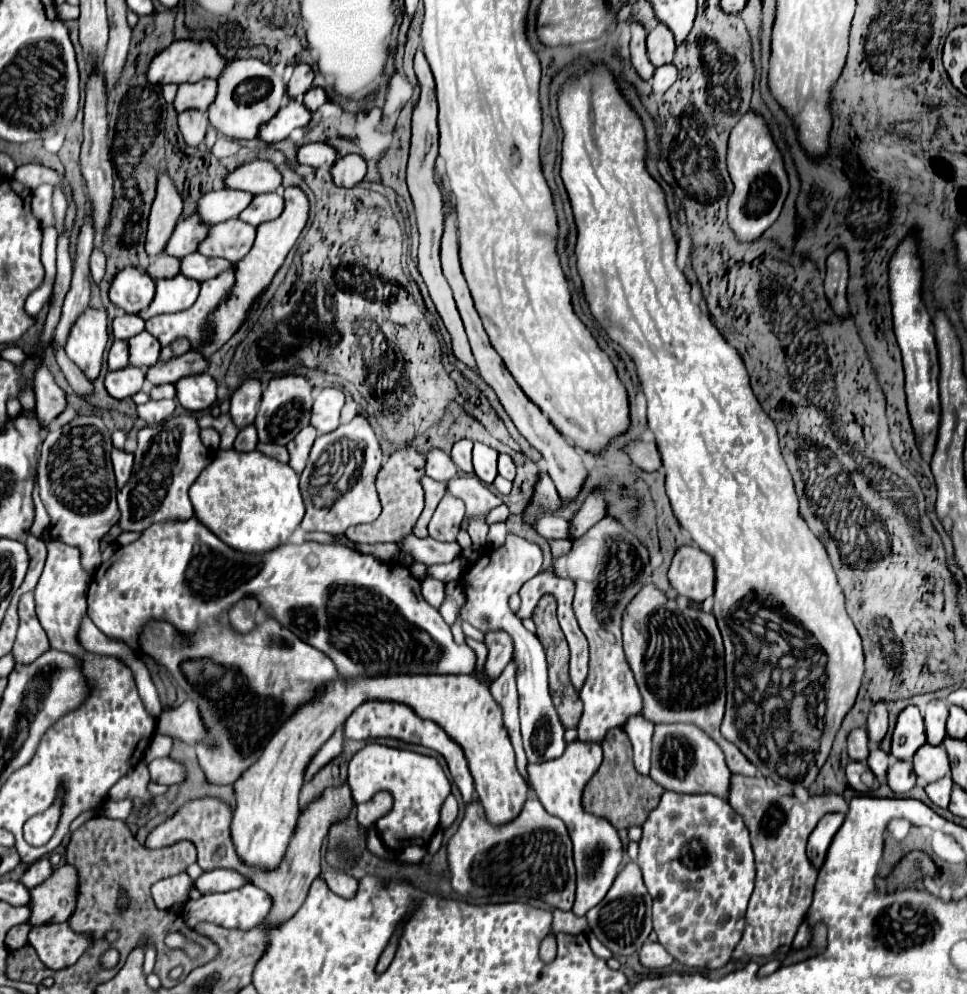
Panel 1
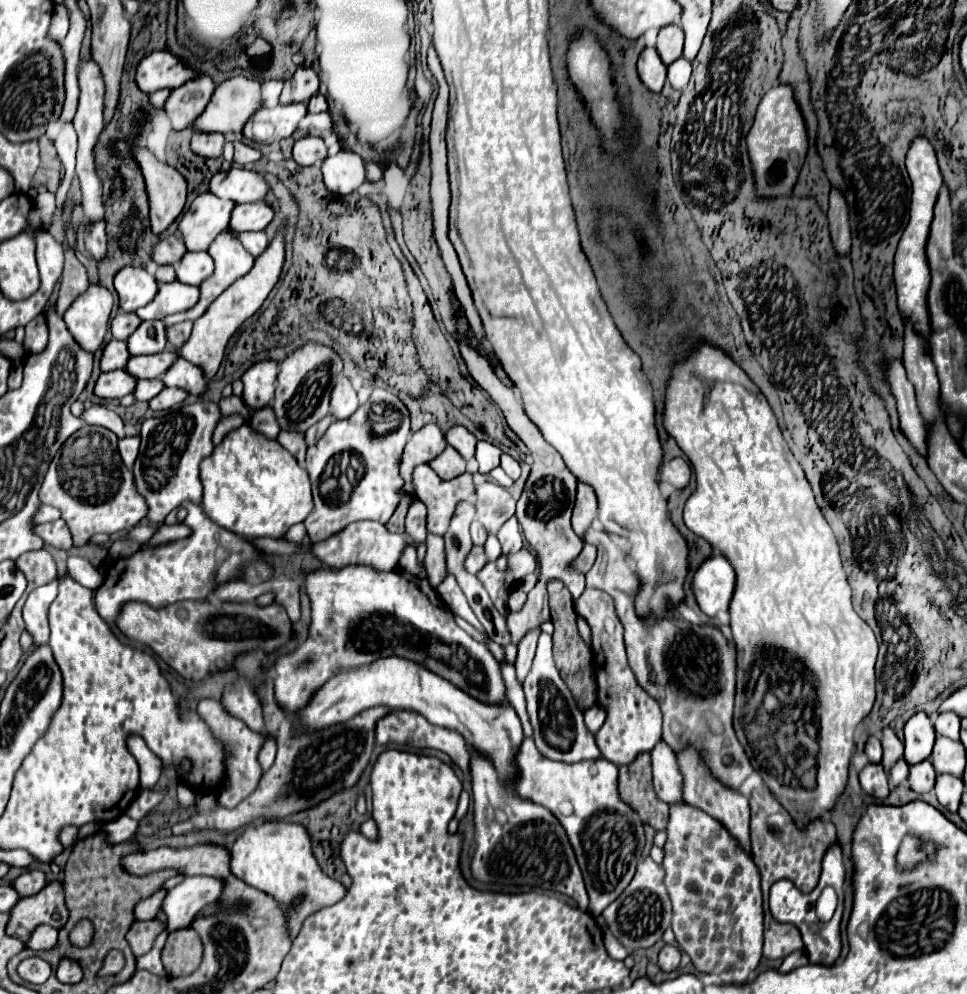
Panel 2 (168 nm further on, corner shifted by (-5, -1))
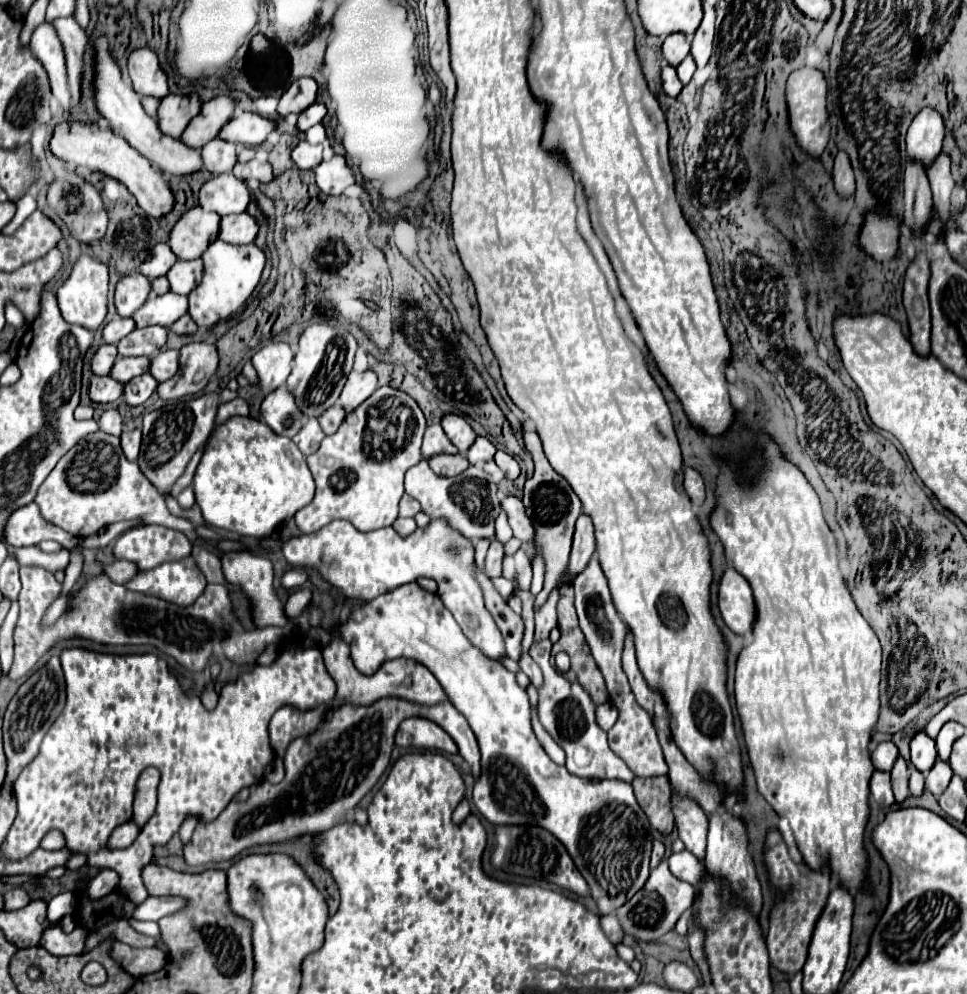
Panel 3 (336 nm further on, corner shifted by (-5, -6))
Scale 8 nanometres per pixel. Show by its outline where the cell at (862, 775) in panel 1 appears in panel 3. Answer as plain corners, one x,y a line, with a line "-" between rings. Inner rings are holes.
876,771
872,781
870,781
870,791
872,799
880,803
882,807
892,807
894,805
894,795
892,795
892,785
890,785
890,773

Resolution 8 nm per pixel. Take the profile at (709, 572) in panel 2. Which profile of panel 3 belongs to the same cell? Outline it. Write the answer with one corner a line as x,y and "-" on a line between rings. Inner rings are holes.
726,569
720,581
718,607
726,625
734,633
738,635
750,633
756,619
754,595
752,595
750,583
736,569

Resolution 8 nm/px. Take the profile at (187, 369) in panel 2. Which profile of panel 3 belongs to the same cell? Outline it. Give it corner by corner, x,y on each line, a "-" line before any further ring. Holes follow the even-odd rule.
160,351
150,361
150,375
160,383
170,379
176,373
176,369
178,369
178,351

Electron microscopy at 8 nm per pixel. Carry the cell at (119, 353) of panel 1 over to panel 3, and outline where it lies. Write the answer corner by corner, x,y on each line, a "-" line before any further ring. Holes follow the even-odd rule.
100,345
98,351
94,353
92,361
90,361
90,367
92,367
92,373
94,375
110,375
110,369
114,365
118,357
118,351
116,351
116,345

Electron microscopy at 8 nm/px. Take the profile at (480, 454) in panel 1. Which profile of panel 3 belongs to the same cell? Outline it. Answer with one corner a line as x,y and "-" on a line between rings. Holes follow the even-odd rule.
478,435
476,441
468,449
468,461
474,463
474,465
486,463
486,461
490,461
494,457
494,453
496,453
496,447
492,445
492,441
482,437
482,435

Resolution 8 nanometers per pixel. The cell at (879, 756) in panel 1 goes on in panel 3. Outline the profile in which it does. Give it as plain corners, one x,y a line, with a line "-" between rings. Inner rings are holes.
915,768
911,769
910,774
909,793
912,793
914,797
918,797
918,795
922,795
922,791
924,791
924,775

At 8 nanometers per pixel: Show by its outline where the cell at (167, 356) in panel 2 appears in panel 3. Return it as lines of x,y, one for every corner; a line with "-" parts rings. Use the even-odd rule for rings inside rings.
118,357
110,371
110,377
114,377
120,383
128,383
132,377
148,371
148,365
150,359
146,357

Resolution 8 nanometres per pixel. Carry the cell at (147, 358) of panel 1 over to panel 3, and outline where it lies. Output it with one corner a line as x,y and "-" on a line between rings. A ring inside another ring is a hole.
160,325
134,329
118,343
118,353
126,357
138,357
138,355
154,357
154,353
158,353
164,347
166,337
168,337
168,329

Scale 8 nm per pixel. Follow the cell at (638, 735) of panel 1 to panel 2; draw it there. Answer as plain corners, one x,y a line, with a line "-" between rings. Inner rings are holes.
660,740
652,752
652,776
654,776
654,790
660,796
660,800
674,804
682,800
682,776
678,772
676,760
674,760
674,752
672,748

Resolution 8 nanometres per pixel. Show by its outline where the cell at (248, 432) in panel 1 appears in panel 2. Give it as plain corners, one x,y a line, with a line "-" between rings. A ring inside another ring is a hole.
270,406
254,412
254,416
250,418
250,428
266,438
276,438
280,432
278,422
274,420
274,412
270,412

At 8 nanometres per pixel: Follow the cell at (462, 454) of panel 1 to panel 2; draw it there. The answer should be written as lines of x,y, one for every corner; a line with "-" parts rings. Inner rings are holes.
454,426
452,430
448,430
446,440
448,440
448,444
450,444
452,448
456,448
456,450
464,456
464,460
474,460
478,440
476,440
474,434
470,434
464,426

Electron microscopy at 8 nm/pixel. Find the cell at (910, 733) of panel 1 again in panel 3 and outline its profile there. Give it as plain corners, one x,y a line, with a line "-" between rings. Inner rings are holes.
922,731
914,735
914,739
910,743
910,751
912,751
912,763
914,763
914,767
918,771
922,771
922,773
928,773
930,767
934,765
936,757
938,757
934,739
926,737

